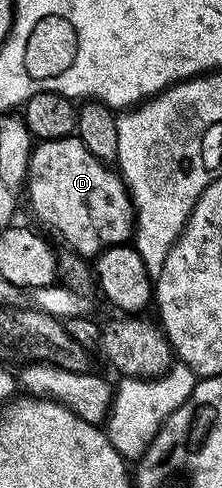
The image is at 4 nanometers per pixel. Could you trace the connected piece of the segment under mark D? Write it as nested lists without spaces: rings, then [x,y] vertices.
[[[79,137],[45,139],[37,142],[32,149],[28,162],[26,195],[32,211],[48,227],[53,227],[77,255],[95,257],[106,247],[117,247],[119,243],[128,243],[134,235],[136,213],[132,209],[132,197],[128,193],[128,184],[109,164],[101,163],[82,145]]]

